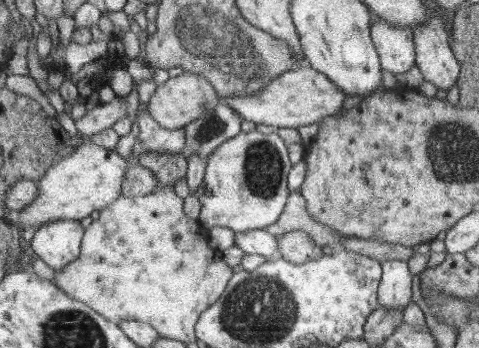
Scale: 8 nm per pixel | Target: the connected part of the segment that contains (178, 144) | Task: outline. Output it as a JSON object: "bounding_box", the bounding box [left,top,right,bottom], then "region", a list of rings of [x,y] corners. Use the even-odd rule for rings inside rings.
{"bounding_box":[136,108,187,153],"region":[[[147,108],[137,110],[140,131],[137,135],[136,151],[181,153],[187,145],[187,130],[163,128],[153,119]]]}

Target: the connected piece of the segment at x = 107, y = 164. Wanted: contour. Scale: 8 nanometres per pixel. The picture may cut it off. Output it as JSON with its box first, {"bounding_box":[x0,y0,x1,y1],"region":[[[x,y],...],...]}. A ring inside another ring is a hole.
{"bounding_box":[10,141,127,231],"region":[[[87,141],[73,149],[69,155],[49,168],[38,184],[39,197],[23,207],[15,216],[10,216],[13,225],[21,231],[27,228],[38,228],[57,220],[83,220],[87,216],[94,217],[98,212],[107,208],[111,203],[124,194],[124,177],[127,176],[127,160],[119,156],[113,149],[103,148],[98,144]]]}

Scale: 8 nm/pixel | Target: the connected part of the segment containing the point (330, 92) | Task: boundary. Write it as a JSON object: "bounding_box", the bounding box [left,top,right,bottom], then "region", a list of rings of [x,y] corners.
{"bounding_box":[220,65,353,131],"region":[[[308,65],[281,74],[269,86],[253,96],[220,97],[220,102],[233,108],[243,119],[255,124],[273,126],[276,131],[283,128],[299,128],[309,124],[319,125],[321,119],[338,114],[342,108],[353,103],[349,94],[345,94],[337,84],[324,73]]]}

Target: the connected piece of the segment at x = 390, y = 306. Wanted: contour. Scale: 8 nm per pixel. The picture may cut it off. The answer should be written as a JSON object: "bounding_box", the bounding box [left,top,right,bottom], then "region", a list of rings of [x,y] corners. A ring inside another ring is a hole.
{"bounding_box":[380,259,411,310],"region":[[[397,259],[383,262],[380,306],[387,310],[404,309],[411,298],[411,277],[406,262]]]}

